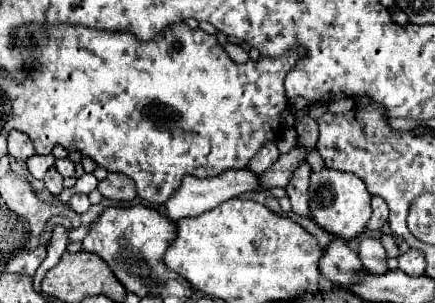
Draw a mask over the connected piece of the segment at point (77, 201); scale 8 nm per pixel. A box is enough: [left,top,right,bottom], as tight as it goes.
[69,193,91,215]

